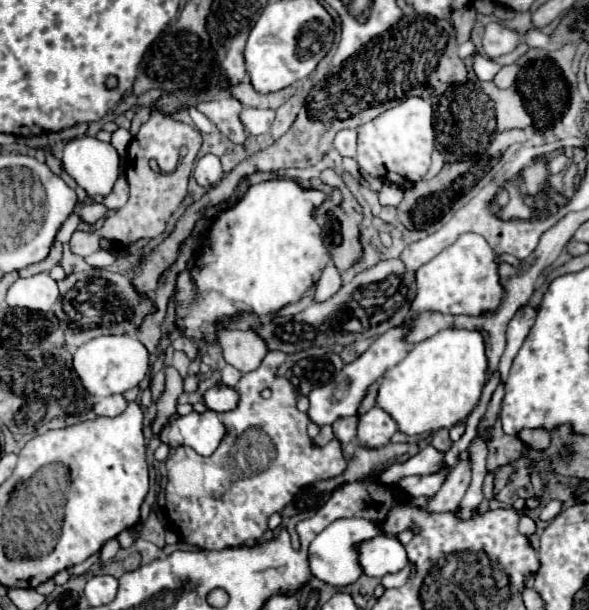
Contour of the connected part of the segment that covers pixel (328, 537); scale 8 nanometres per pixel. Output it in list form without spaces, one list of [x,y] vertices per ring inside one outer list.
[[[335,519],[333,523],[329,523],[311,541],[311,547],[309,547],[309,569],[311,569],[313,577],[317,577],[329,585],[337,585],[337,587],[347,587],[347,585],[355,583],[363,573],[363,569],[359,565],[355,543],[371,539],[377,533],[379,533],[379,527],[367,519]]]

